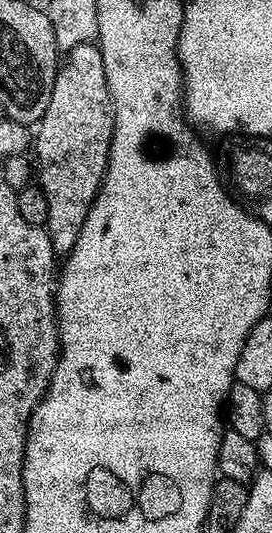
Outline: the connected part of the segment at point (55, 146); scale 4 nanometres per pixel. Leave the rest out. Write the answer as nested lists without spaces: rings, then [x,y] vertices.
[[[95,42],[77,44],[72,50],[66,51],[59,69],[55,71],[49,108],[45,108],[45,116],[37,123],[37,129],[33,134],[37,185],[45,192],[45,200],[49,200],[49,216],[45,229],[56,255],[65,256],[71,251],[73,244],[77,244],[77,236],[85,224],[89,208],[101,188],[107,171],[107,157],[114,127],[115,109],[111,106],[111,93],[105,80],[105,60]]]

